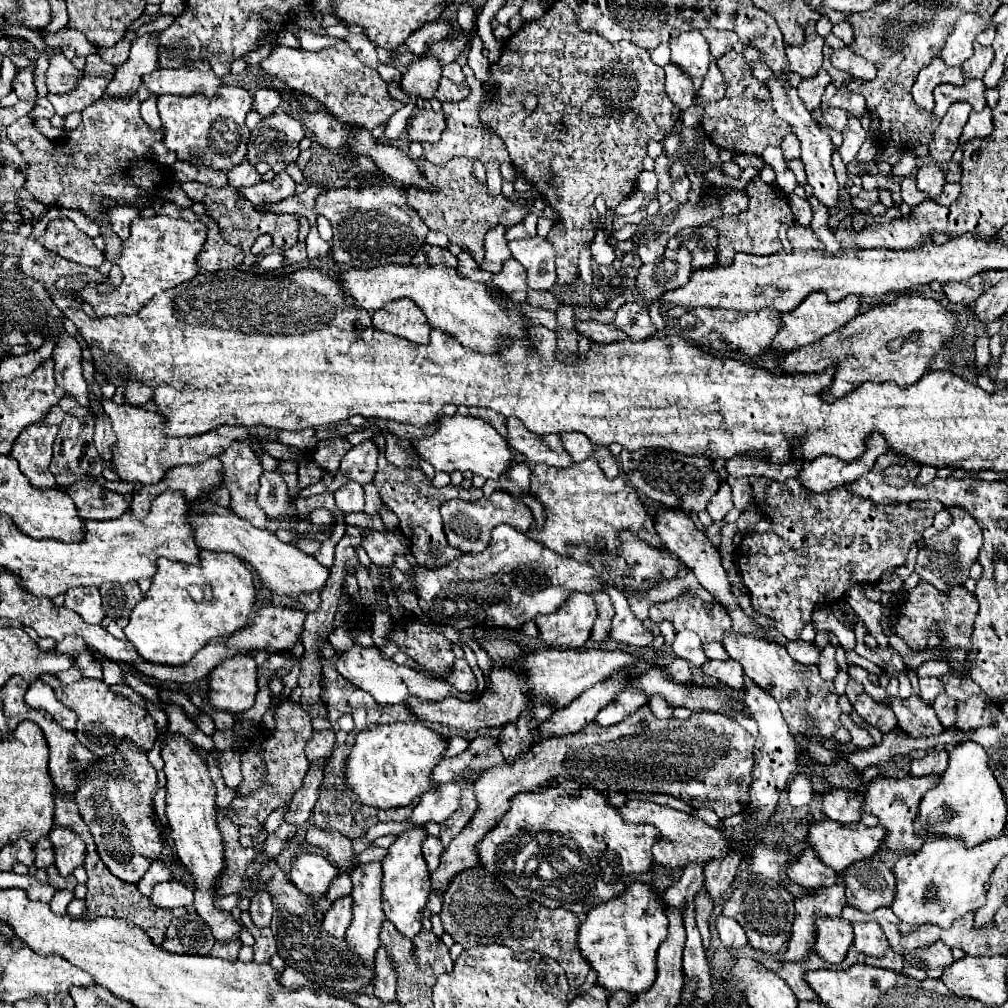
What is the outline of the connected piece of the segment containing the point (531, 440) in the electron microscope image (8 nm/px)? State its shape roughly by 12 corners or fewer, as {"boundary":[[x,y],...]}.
{"boundary":[[508,417],[510,447],[532,463],[570,467],[560,435],[538,437]]}

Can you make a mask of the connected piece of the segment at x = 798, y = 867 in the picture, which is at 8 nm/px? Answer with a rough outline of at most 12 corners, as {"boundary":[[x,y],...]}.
{"boundary":[[806,847],[790,865],[796,885],[822,889],[838,883],[838,873],[822,875],[822,861]]}

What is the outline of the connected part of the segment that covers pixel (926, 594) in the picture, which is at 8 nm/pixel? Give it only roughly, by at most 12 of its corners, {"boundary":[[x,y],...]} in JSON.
{"boundary":[[920,581],[896,607],[896,635],[924,651],[940,647],[970,651],[978,599]]}

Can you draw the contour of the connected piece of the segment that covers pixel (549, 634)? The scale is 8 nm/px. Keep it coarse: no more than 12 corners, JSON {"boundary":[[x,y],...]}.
{"boundary":[[574,593],[552,615],[534,619],[550,647],[578,649],[590,639],[597,608]]}

